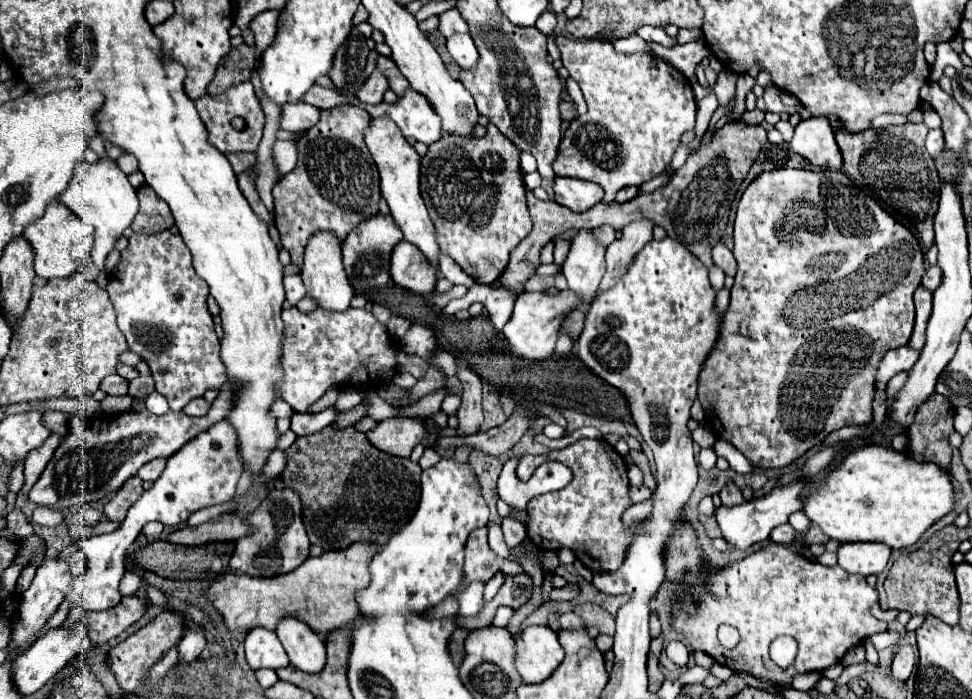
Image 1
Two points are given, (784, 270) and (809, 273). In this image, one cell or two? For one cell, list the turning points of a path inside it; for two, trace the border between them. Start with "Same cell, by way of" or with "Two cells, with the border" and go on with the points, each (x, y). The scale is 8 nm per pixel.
Same cell, by way of (796, 276)

